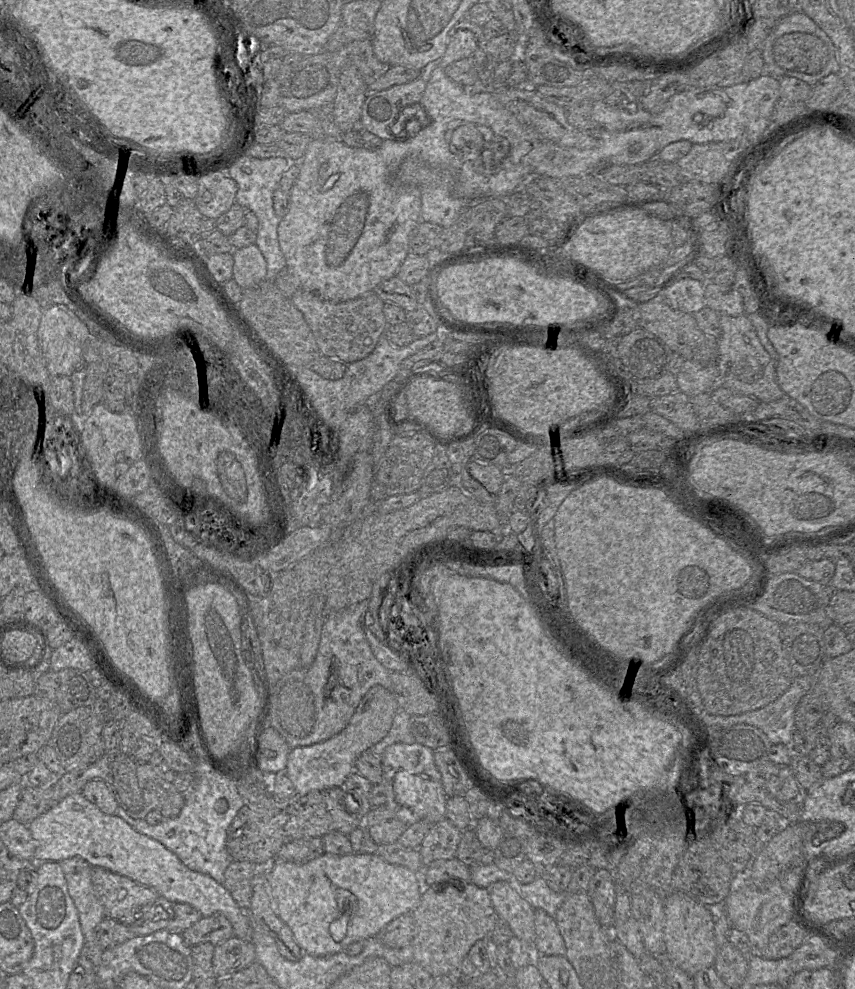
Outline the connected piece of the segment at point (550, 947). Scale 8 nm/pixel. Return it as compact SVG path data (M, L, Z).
M535 909L535 955L565 956L566 946L555 919L542 909Z

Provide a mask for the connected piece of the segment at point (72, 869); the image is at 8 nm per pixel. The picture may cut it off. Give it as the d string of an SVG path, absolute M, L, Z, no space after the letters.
M81 857L60 862L67 883L67 890L79 914L84 937L84 954L98 969L103 949L96 937L96 927L105 918L102 903L91 880L92 867Z

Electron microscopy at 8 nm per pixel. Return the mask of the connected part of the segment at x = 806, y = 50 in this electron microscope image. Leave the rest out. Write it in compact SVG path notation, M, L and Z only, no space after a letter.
M791 32L775 41L773 56L776 64L785 70L816 74L828 61L828 48L814 34Z

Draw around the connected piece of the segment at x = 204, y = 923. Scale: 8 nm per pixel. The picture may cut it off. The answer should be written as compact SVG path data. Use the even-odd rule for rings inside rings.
M221 914L202 917L198 922L182 933L185 944L189 947L201 943L218 945L233 935L233 928L228 919Z

